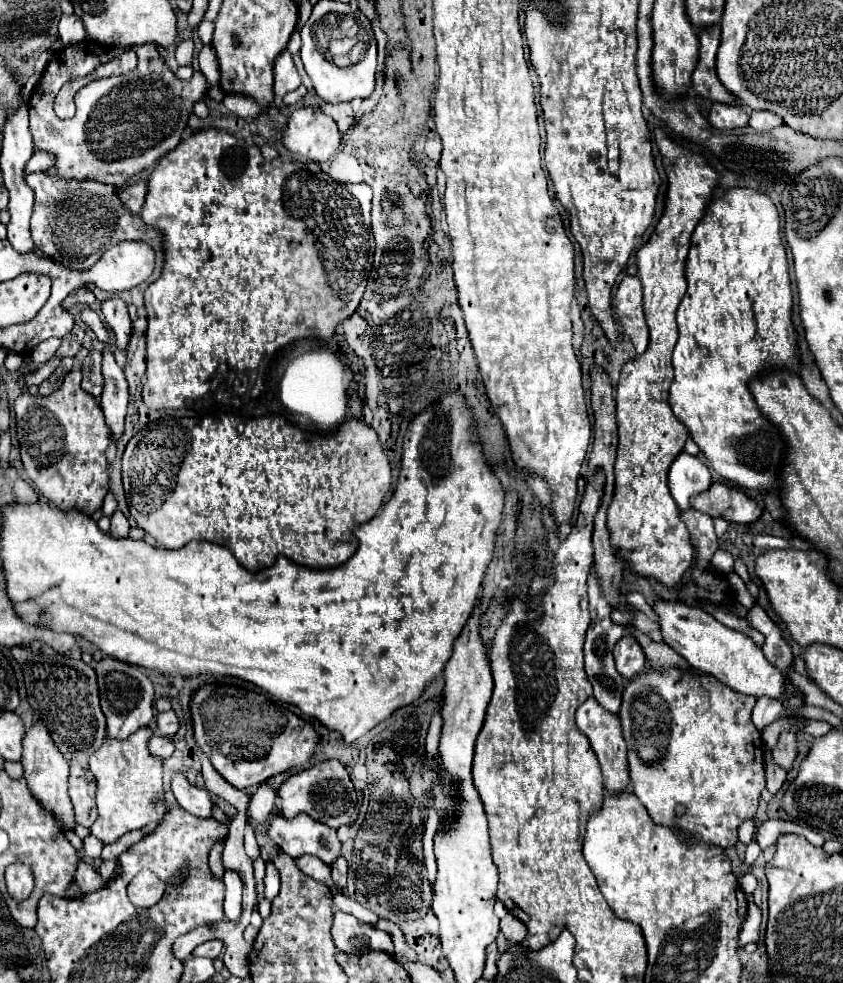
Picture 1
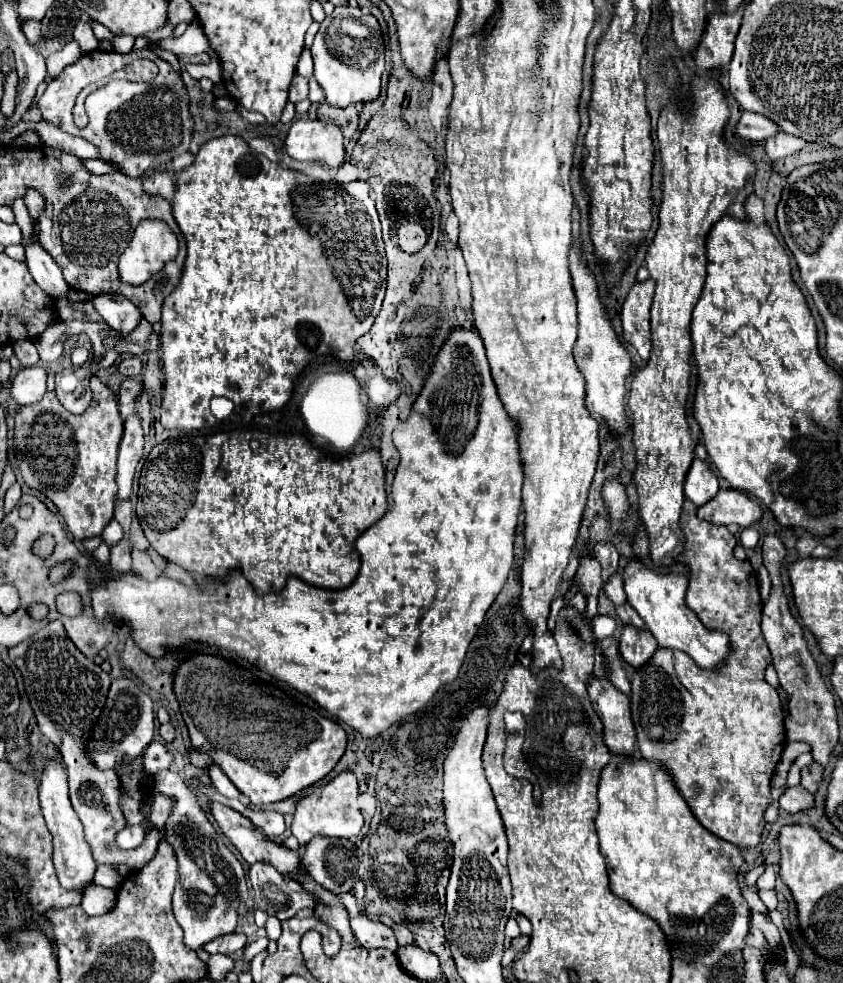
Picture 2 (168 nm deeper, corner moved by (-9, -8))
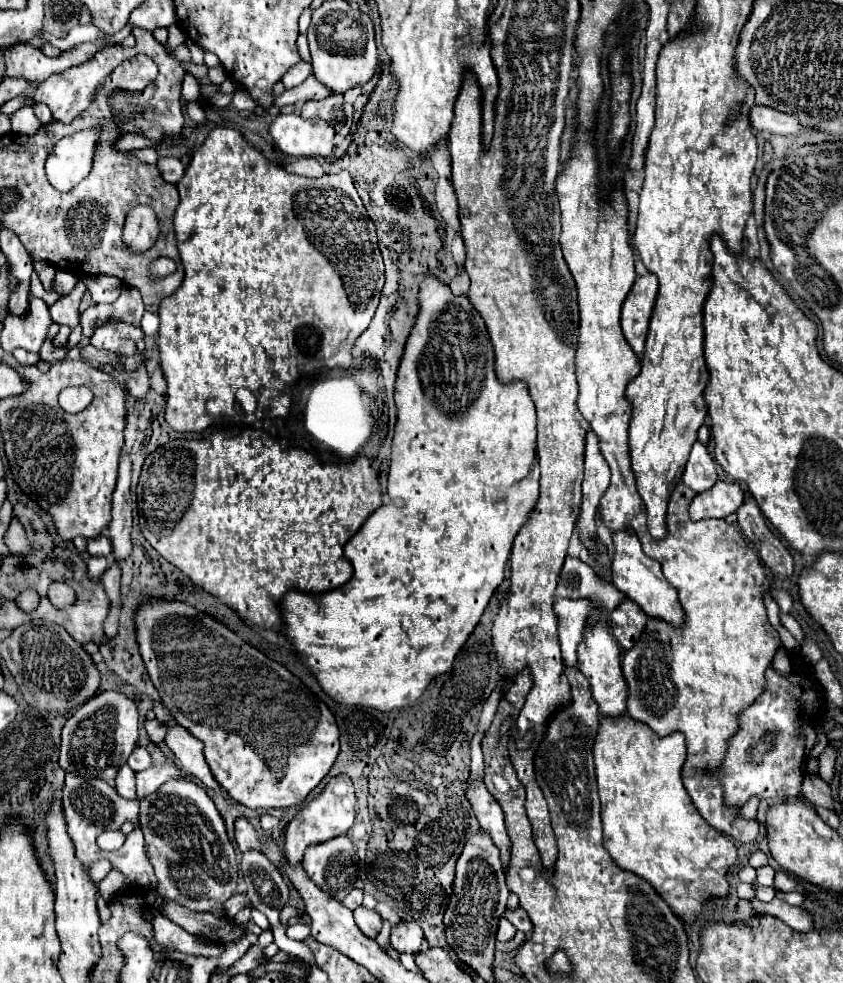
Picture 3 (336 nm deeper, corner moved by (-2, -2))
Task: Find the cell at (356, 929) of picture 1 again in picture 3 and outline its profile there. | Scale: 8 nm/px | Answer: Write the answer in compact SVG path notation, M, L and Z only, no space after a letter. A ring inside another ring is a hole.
M357 907L353 911L355 915L355 923L357 927L371 939L375 939L381 931L381 917L377 911L371 911L371 909L365 909L365 907Z

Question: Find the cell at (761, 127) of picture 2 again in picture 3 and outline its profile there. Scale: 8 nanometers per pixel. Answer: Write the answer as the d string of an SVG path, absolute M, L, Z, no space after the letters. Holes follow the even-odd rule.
M755 105L751 109L751 125L753 129L765 133L765 135L797 135L805 127L795 119L795 115L787 115L781 111L775 111L771 107Z

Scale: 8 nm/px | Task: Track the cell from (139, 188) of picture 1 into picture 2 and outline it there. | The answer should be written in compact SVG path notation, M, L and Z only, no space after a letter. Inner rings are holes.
M152 173L148 179L144 179L144 189L146 193L154 195L154 197L166 197L168 201L172 199L176 187L174 187L174 179L168 173Z

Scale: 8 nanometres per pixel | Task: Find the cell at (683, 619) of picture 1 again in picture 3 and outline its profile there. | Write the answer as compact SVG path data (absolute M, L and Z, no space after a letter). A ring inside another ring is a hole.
M619 529L619 531L613 531L611 537L613 537L613 547L615 547L613 563L611 563L611 583L619 591L623 591L627 599L639 603L639 607L649 617L665 619L667 623L671 623L675 627L683 625L685 613L683 613L683 607L681 607L681 603L677 599L675 587L671 587L671 583L667 583L667 579L663 579L661 565L643 553L641 543L639 543L635 531Z

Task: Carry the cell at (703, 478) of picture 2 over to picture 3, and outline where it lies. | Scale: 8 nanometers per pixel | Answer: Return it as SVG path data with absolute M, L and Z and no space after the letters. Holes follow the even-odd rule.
M695 441L691 457L685 465L683 471L683 483L691 487L695 493L703 493L711 489L717 481L717 471L715 471L715 461L707 449L707 445Z

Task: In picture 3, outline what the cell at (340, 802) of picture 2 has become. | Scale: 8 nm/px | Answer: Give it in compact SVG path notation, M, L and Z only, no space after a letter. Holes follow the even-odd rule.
M337 775L333 777L327 787L323 789L323 793L319 797L315 797L311 803L307 803L287 825L285 831L285 855L287 861L297 867L303 863L303 853L307 847L317 845L317 843L325 843L333 837L339 837L343 833L349 831L349 827L355 821L355 791L353 791L353 783L347 775Z

